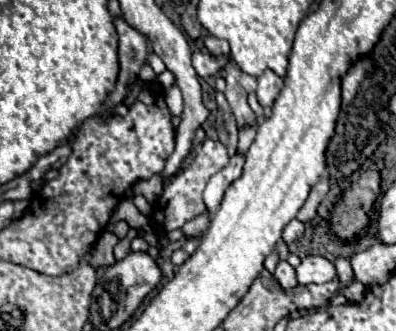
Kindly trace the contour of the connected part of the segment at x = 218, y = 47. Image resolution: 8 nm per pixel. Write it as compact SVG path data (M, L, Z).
M204 36L204 46L208 48L210 54L214 56L222 56L222 54L230 54L230 46L220 40L220 38L214 38L214 36Z

